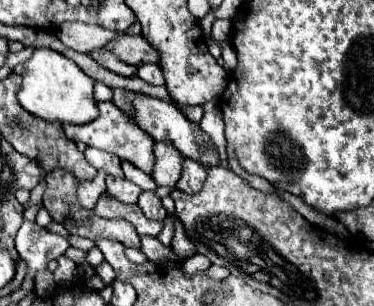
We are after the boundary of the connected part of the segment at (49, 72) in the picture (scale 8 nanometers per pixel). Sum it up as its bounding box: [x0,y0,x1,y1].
[16,47,98,125]

